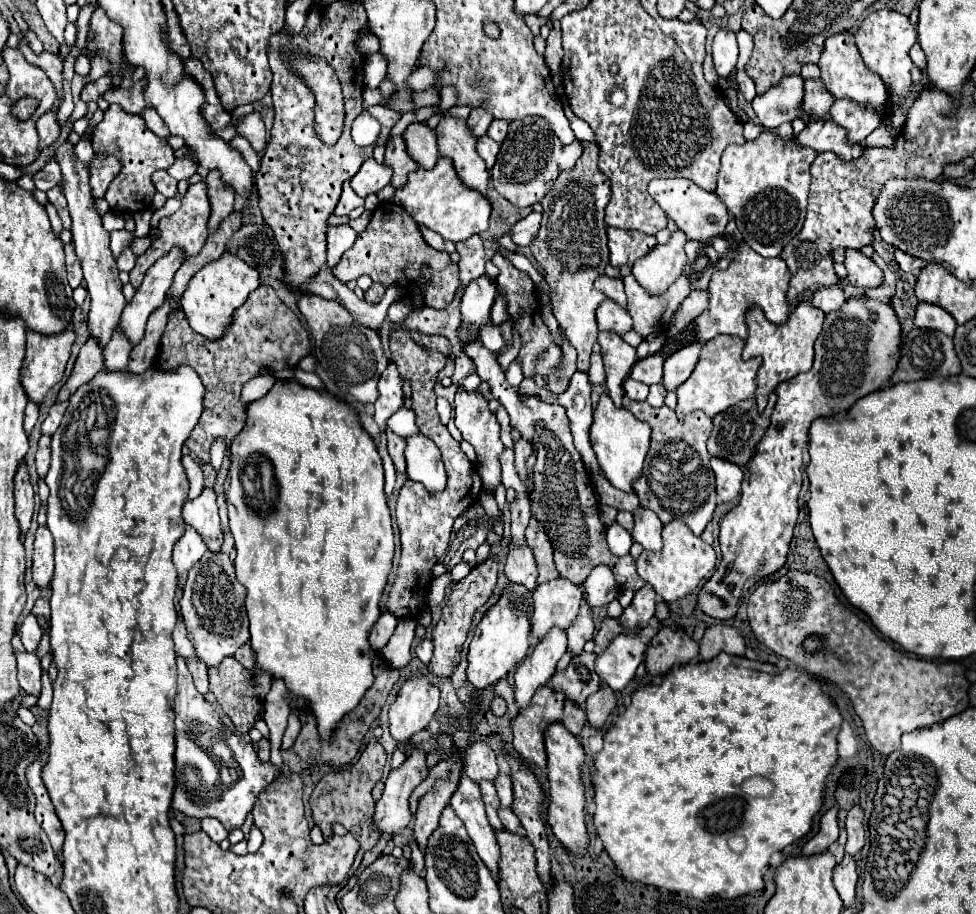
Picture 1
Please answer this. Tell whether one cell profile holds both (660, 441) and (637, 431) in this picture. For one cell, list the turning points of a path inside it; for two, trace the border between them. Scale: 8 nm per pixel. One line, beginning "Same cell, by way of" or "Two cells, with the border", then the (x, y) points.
Two cells, with the border (623, 407), (629, 410), (635, 418), (649, 424), (652, 430), (650, 452), (647, 454), (642, 476), (635, 480), (634, 491)

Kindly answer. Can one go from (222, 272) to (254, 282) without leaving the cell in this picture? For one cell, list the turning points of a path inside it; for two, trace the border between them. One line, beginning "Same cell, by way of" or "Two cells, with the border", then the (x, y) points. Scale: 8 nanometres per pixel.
Same cell, by way of (239, 287)

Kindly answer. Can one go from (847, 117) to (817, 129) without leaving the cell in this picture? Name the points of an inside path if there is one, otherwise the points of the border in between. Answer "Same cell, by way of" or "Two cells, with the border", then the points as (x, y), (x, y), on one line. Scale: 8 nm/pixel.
Two cells, with the border (828, 117), (844, 128), (847, 142), (862, 144)

